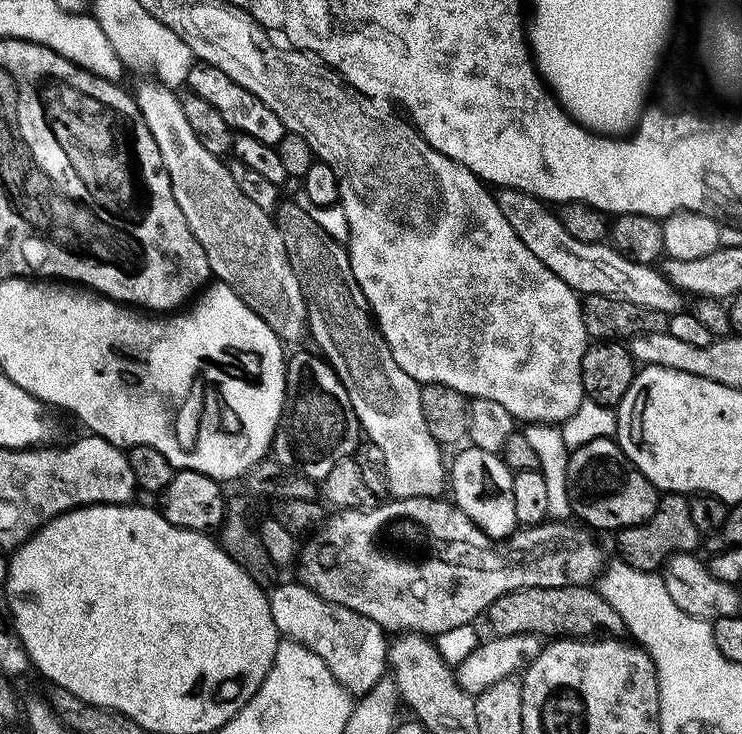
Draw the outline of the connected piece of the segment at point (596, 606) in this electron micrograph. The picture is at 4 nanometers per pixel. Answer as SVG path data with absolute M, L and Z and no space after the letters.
M569 583L565 588L520 588L517 592L499 596L488 605L486 617L492 623L492 632L496 636L535 633L548 636L546 638L556 638L561 634L570 638L588 638L593 634L620 634L620 631L625 631L625 617L592 590L588 586Z

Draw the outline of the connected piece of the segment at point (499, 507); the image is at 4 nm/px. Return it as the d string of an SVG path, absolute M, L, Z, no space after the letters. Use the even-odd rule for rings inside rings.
M464 446L456 457L450 460L451 499L494 540L502 540L512 535L518 525L514 514L514 475L503 455L487 452L473 446ZM452 492L452 493L451 493Z

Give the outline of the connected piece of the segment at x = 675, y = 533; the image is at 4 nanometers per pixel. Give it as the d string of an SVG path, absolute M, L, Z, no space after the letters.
M669 492L660 496L660 507L645 524L635 524L629 528L621 528L615 533L616 548L626 562L627 567L638 572L651 572L659 569L662 558L674 556L678 552L691 553L692 548L699 540L702 533L698 526L694 526L694 517L690 514L688 505L689 497L679 492Z

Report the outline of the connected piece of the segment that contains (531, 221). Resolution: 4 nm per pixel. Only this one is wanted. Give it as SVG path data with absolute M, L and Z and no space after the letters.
M502 188L495 193L495 197L498 210L502 210L502 218L506 218L526 248L551 273L566 282L573 292L582 296L606 294L608 297L646 306L647 309L662 310L668 315L685 309L685 295L673 287L657 267L636 263L607 243L578 240L562 226L557 213L553 209L551 212L548 209L551 207L536 196L513 188Z

